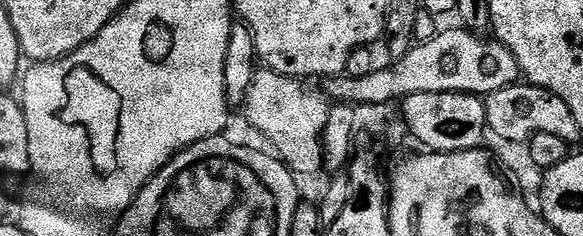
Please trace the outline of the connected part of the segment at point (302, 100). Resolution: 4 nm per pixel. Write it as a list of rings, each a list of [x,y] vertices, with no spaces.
[[[261,69],[254,74],[251,89],[245,93],[243,112],[250,125],[269,138],[268,146],[298,177],[320,172],[325,161],[322,135],[328,125],[331,103],[320,90],[317,91],[312,91],[302,80],[288,79],[285,75]]]

